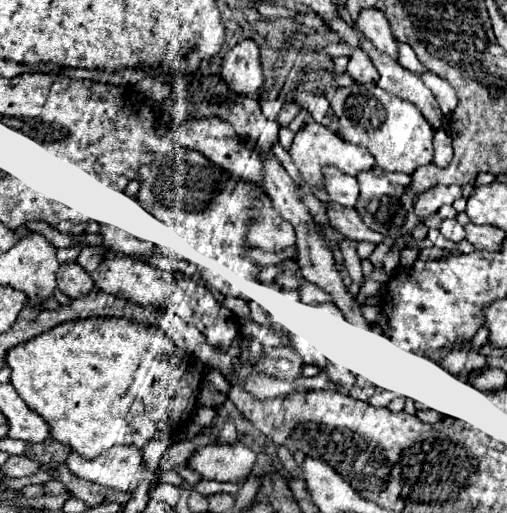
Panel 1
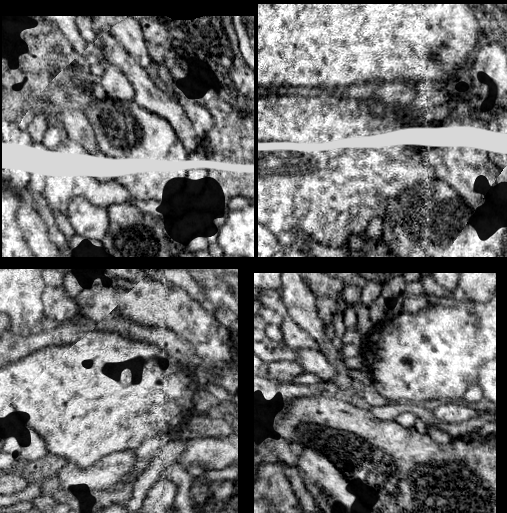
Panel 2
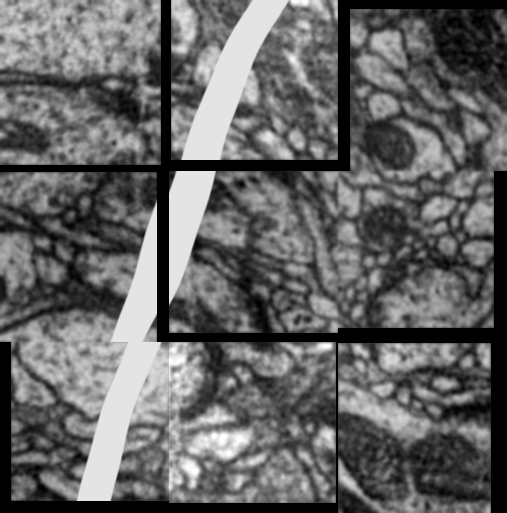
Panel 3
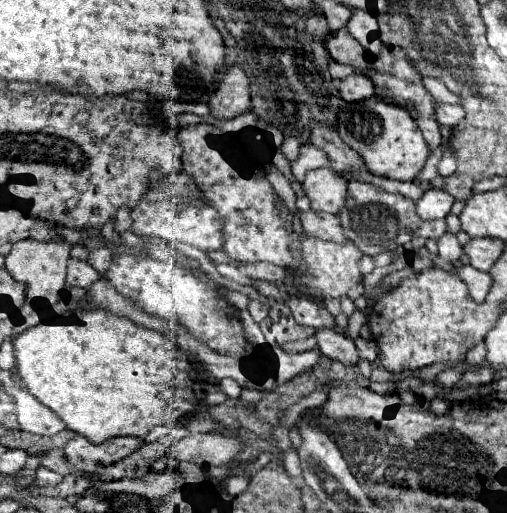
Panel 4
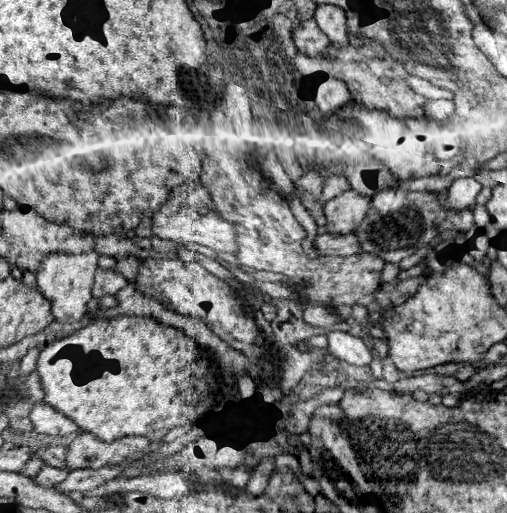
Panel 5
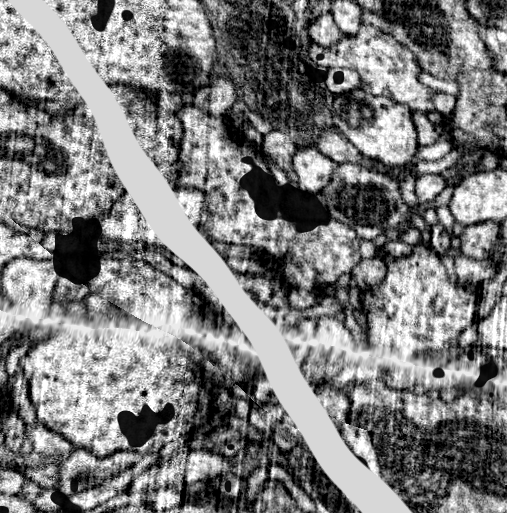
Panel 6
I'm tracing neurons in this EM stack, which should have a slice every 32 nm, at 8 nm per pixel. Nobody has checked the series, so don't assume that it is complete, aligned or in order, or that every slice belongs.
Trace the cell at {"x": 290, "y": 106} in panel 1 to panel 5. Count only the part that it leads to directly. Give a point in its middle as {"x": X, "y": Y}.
{"x": 290, "y": 163}

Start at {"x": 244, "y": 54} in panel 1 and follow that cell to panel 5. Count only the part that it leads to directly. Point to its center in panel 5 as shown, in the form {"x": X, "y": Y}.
{"x": 235, "y": 116}

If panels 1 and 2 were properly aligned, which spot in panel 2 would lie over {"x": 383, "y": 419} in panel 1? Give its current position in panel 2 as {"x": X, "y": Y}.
{"x": 390, "y": 430}

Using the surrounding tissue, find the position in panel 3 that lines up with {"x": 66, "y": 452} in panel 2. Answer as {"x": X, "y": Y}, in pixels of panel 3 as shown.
{"x": 74, "y": 402}

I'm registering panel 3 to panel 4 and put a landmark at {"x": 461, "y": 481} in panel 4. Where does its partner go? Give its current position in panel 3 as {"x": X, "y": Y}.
{"x": 464, "y": 488}

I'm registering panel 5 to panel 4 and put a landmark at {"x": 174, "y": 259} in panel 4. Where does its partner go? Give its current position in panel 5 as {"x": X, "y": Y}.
{"x": 195, "y": 259}

